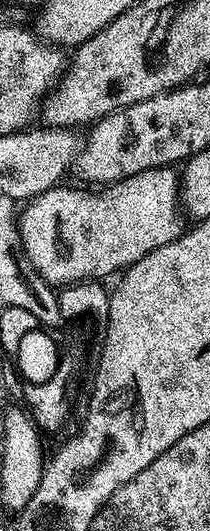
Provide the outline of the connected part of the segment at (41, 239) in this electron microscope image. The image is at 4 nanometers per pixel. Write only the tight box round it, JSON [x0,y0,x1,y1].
[19,167,187,287]

